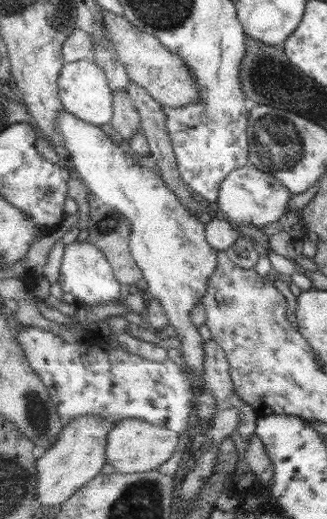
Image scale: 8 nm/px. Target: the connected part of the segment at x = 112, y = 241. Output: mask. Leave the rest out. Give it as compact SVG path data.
M99 203L91 214L87 222L89 235L87 241L93 246L99 247L108 262L112 264L116 278L120 280L121 285L127 290L134 290L144 284L144 272L132 256L129 240L132 233L132 222L120 210L113 208L111 205Z

